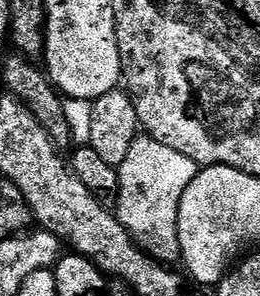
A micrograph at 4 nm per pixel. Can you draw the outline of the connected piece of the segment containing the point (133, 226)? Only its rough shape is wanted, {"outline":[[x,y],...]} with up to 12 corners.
{"outline":[[140,135],[118,165],[117,216],[140,249],[182,262],[189,155]]}

